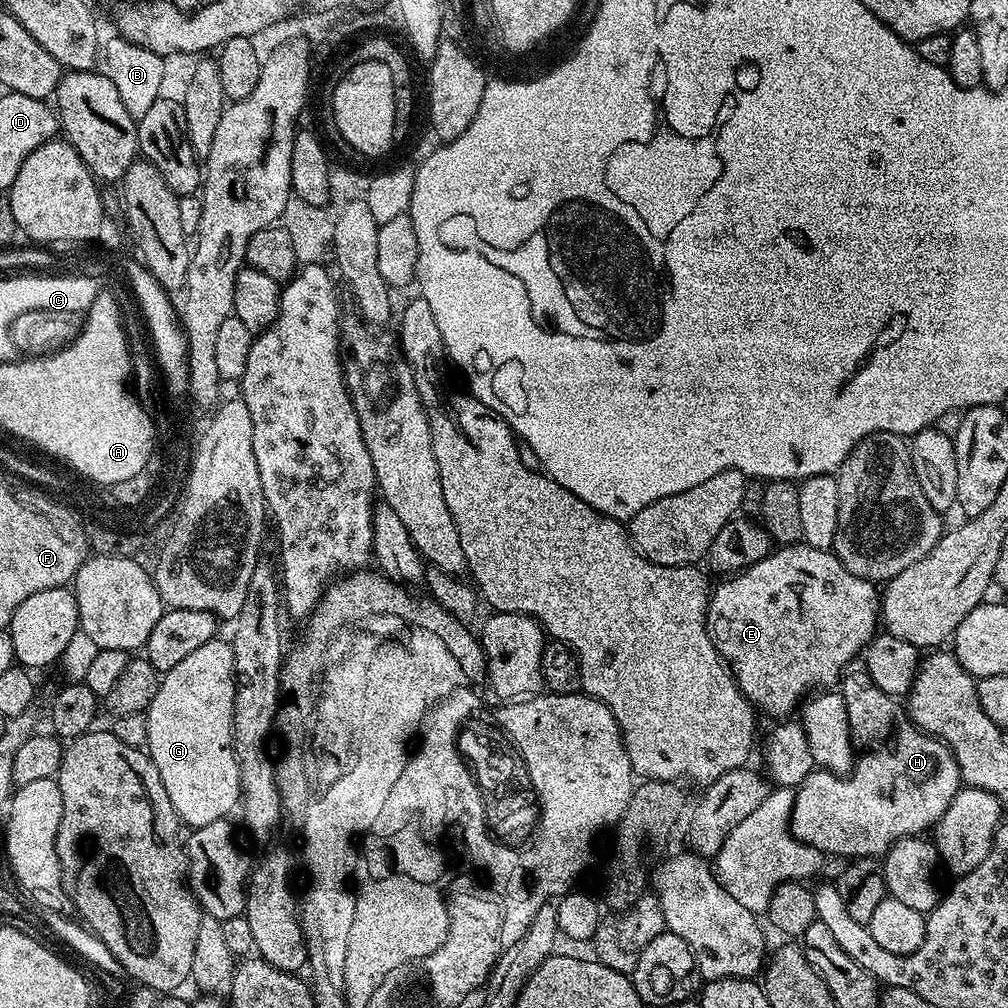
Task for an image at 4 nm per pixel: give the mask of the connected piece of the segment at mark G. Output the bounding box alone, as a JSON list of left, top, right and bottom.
[146,638,241,829]

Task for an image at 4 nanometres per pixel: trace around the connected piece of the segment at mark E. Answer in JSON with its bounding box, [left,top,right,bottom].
[706,542,881,718]

